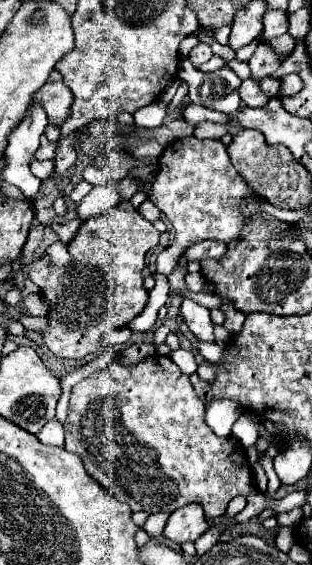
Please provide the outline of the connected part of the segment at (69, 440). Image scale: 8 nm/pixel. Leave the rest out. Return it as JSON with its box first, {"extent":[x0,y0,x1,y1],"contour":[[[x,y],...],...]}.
{"extent":[65,357,257,517],"contour":[[[147,357],[145,361],[141,361],[139,365],[135,367],[123,367],[121,363],[113,361],[107,369],[103,371],[97,371],[93,375],[89,375],[87,379],[79,381],[77,385],[73,385],[71,389],[71,401],[69,401],[69,415],[67,415],[67,421],[65,421],[65,449],[79,455],[81,461],[83,461],[83,467],[85,471],[95,479],[99,481],[115,499],[119,499],[121,503],[129,505],[131,511],[145,511],[145,513],[173,513],[175,509],[183,507],[183,505],[189,505],[189,503],[199,503],[205,511],[205,517],[219,517],[227,511],[227,505],[233,497],[237,495],[243,495],[243,493],[255,493],[257,487],[255,487],[255,481],[253,481],[253,471],[251,471],[251,465],[247,461],[247,455],[245,455],[245,449],[237,443],[235,437],[217,437],[205,423],[205,403],[197,397],[191,381],[187,375],[181,373],[181,369],[169,359],[169,357]]]}

